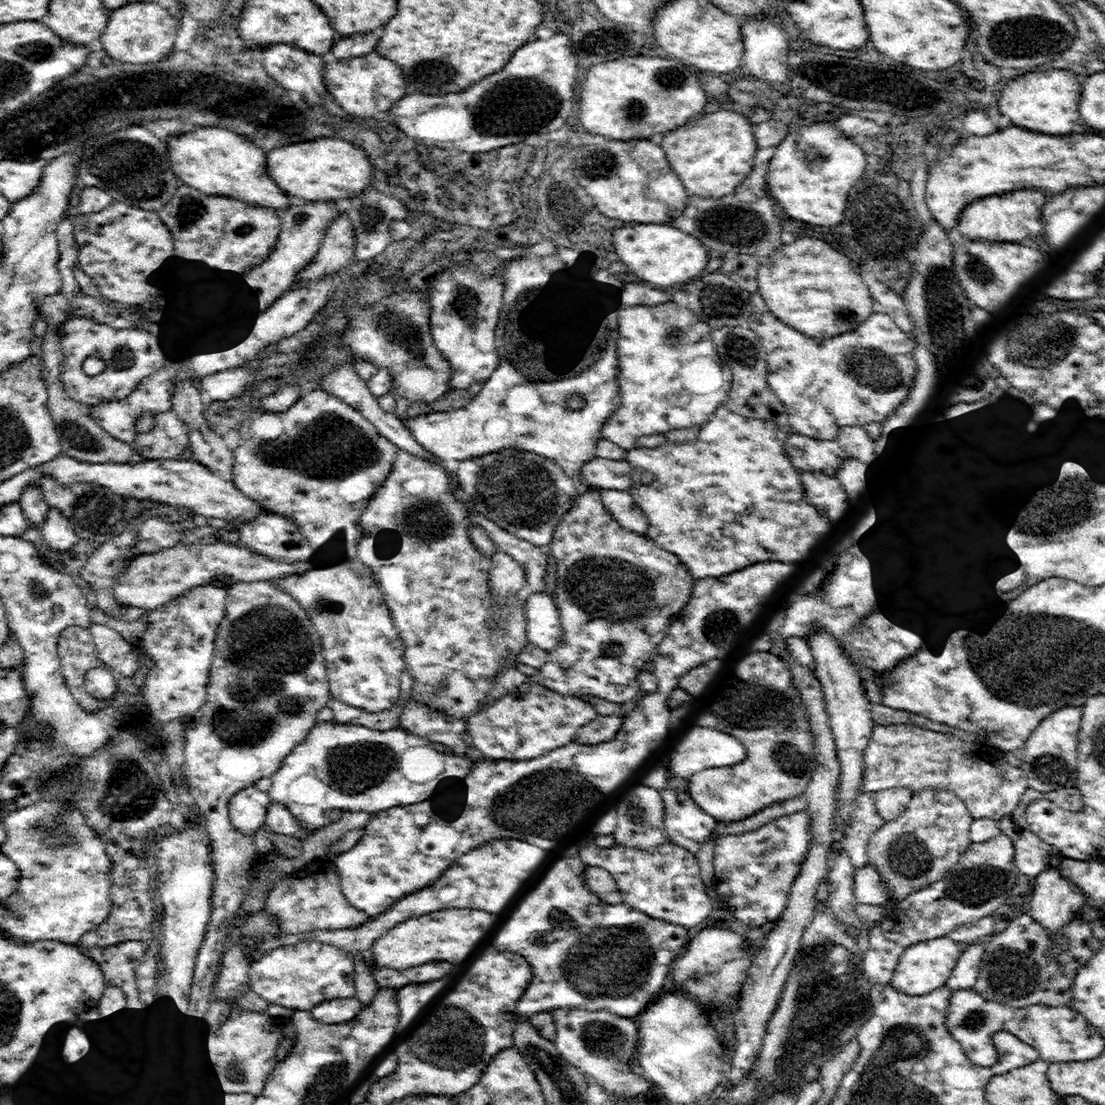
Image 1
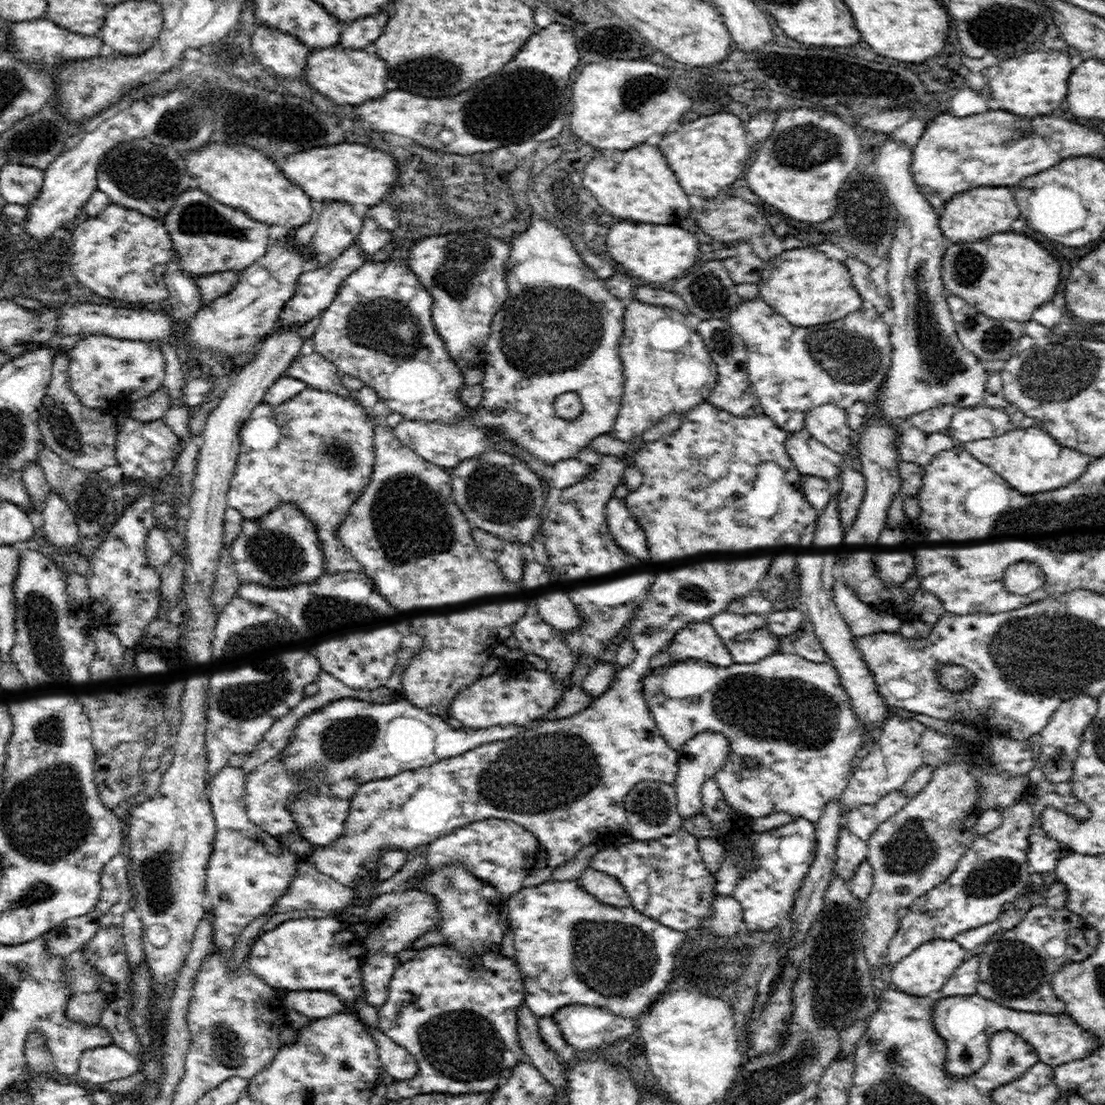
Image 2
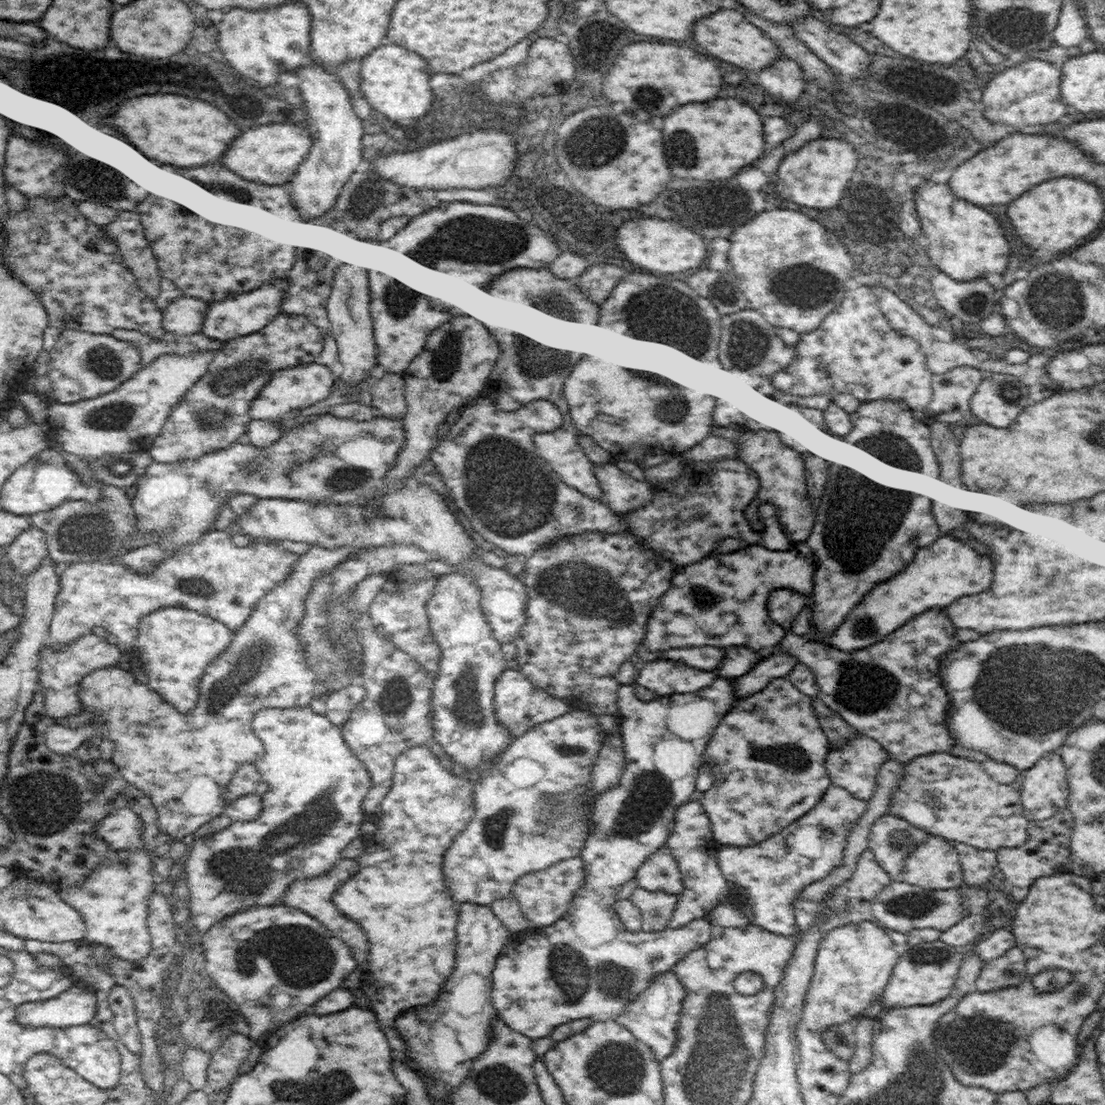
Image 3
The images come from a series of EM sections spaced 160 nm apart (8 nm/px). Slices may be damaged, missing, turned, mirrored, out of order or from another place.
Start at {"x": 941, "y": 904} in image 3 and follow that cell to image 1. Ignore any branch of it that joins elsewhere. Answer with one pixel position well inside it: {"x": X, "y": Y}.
{"x": 869, "y": 888}

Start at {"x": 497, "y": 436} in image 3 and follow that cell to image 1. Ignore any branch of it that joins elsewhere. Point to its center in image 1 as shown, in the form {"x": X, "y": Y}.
{"x": 526, "y": 495}

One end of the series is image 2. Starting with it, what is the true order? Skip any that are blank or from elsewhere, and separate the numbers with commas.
2, 1, 3

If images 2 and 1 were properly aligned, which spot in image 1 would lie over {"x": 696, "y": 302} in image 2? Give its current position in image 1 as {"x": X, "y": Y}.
{"x": 703, "y": 302}

